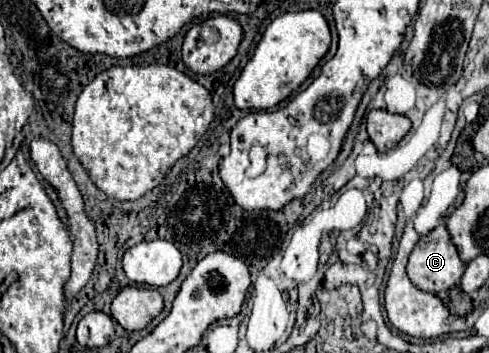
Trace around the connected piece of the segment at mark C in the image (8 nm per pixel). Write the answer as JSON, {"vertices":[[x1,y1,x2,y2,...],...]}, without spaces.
{"vertices":[[443,220,427,236,421,236,421,240,417,242,417,246,413,248,413,254,411,254,409,264,407,264,407,274,409,274,411,282,417,288,427,290,427,292,433,292,433,294,441,294,441,292,451,290,453,286,457,286,461,282,461,276,465,272,465,266,467,264,459,258,459,252,455,248,455,244,451,242,449,230,447,230,445,220]]}

